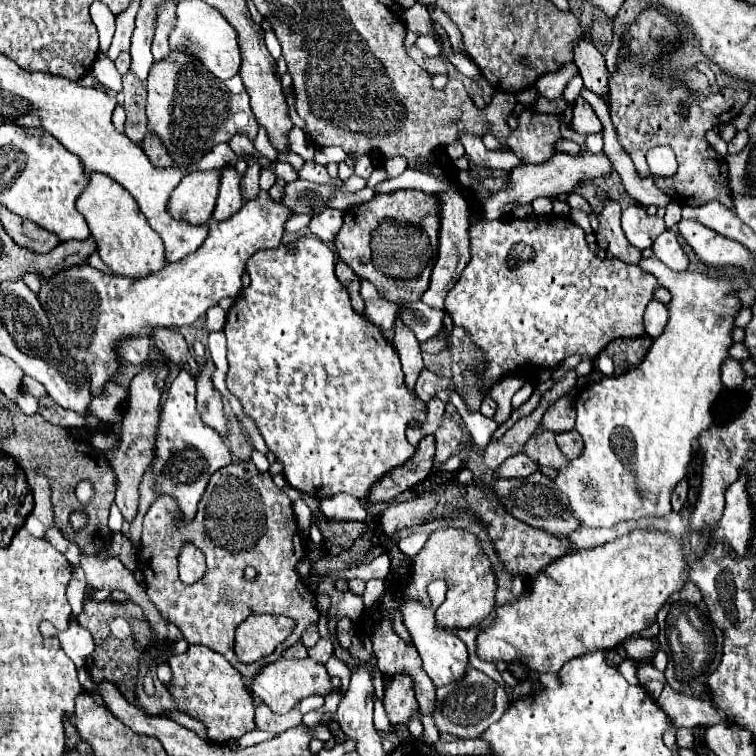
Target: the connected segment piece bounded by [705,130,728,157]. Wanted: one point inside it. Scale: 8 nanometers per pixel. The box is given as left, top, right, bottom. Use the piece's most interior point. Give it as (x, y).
(714, 139)

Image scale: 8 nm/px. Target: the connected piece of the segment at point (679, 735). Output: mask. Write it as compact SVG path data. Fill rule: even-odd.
M679 728L676 733L676 742L678 747L692 749L694 747L694 734L691 729Z

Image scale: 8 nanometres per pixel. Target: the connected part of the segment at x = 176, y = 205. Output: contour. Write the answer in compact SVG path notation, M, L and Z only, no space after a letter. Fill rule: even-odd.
M219 169L191 171L173 189L167 211L177 221L205 225L213 213L219 191Z

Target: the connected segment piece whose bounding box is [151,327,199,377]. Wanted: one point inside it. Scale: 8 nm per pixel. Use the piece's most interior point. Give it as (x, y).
(172, 345)

